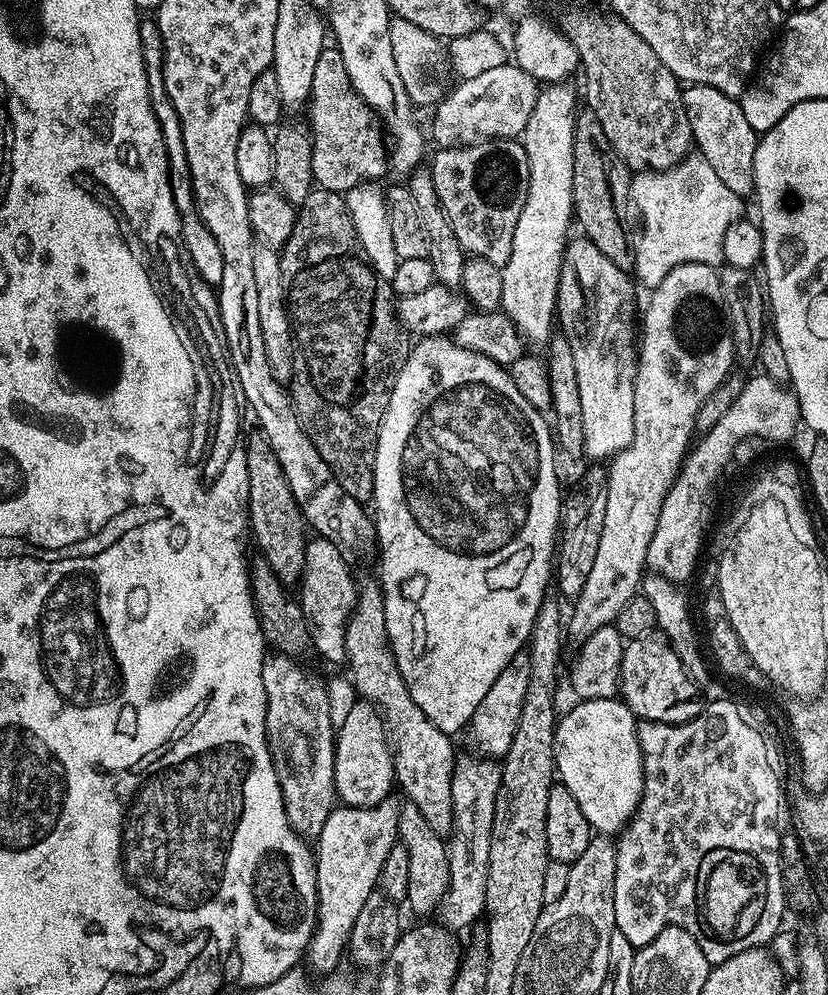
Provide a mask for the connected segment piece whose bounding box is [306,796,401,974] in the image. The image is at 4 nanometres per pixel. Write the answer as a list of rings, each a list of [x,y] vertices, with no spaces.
[[[388,797],[373,807],[333,807],[316,837],[316,930],[308,944],[306,962],[320,974],[333,973],[344,956],[350,932],[366,900],[379,885],[381,868],[399,841],[401,805]]]

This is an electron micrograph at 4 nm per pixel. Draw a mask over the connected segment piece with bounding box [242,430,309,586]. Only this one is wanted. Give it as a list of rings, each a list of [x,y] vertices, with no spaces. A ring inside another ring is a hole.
[[[259,430],[253,432],[248,440],[248,457],[242,460],[243,467],[248,470],[246,487],[250,532],[256,535],[259,555],[272,567],[279,580],[286,586],[296,586],[304,574],[304,551],[309,541],[309,537],[304,536],[304,516],[296,505],[294,494],[286,482],[286,474],[274,450],[268,445],[268,439]]]

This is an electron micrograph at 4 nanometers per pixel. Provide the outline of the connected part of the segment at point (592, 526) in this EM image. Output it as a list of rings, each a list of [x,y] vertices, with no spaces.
[[[592,466],[594,468],[590,469],[588,473],[585,474],[584,477],[580,480],[580,485],[577,486],[576,489],[573,490],[572,493],[567,493],[566,499],[563,501],[562,504],[562,527],[558,533],[558,555],[555,557],[554,560],[554,584],[560,587],[559,595],[563,597],[565,601],[568,599],[568,602],[575,601],[575,598],[578,594],[582,594],[582,586],[586,586],[586,577],[590,574],[590,570],[594,567],[594,557],[598,555],[598,538],[602,538],[602,521],[604,515],[606,514],[606,490],[608,489],[606,483],[606,472],[603,467],[600,466]]]

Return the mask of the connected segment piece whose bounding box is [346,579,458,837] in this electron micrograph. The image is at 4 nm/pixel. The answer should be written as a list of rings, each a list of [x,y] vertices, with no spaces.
[[[375,579],[359,585],[356,605],[352,608],[352,616],[346,626],[346,664],[347,667],[352,667],[352,684],[364,695],[361,697],[375,704],[382,713],[387,735],[391,737],[392,764],[396,768],[395,783],[408,795],[407,799],[414,806],[418,806],[418,810],[422,810],[422,818],[426,818],[426,822],[434,826],[436,833],[447,837],[452,831],[452,774],[458,763],[456,752],[452,749],[453,737],[438,730],[438,726],[434,726],[434,722],[426,718],[426,714],[406,690],[406,682],[396,668],[396,659],[392,656],[392,647],[388,644],[384,595],[380,593],[379,583]]]

